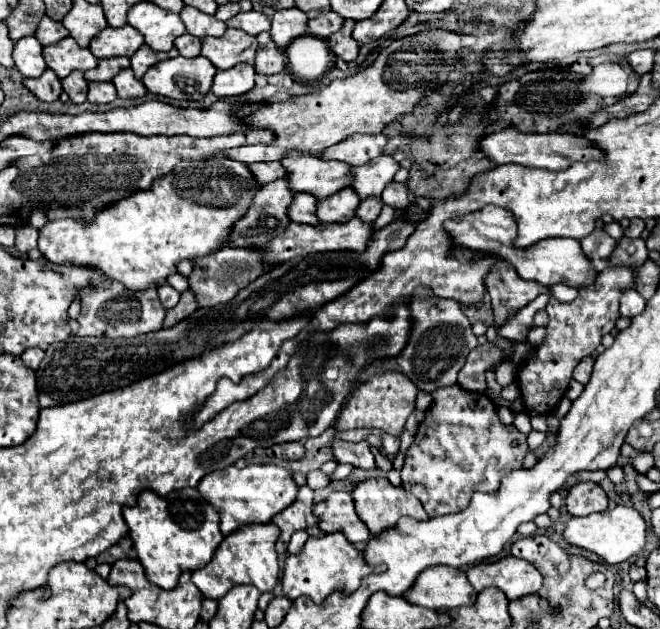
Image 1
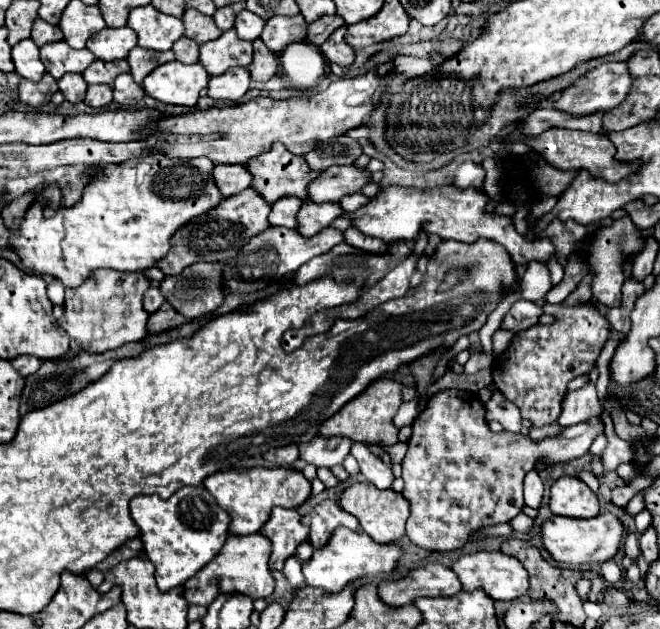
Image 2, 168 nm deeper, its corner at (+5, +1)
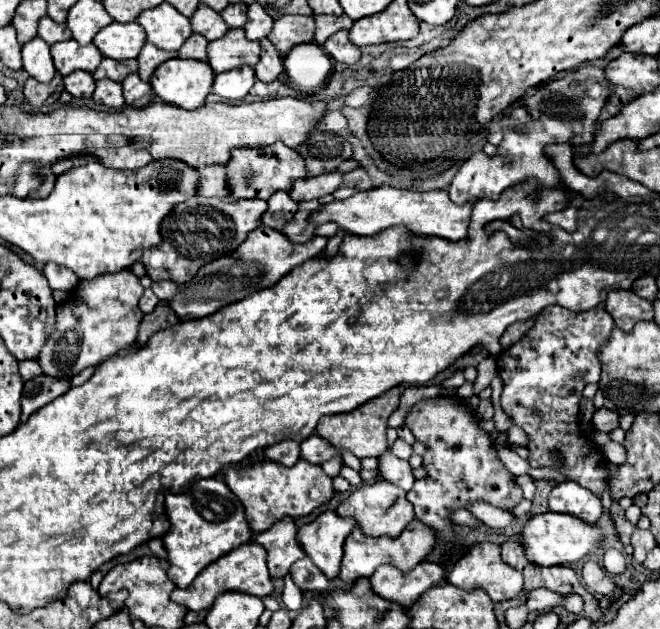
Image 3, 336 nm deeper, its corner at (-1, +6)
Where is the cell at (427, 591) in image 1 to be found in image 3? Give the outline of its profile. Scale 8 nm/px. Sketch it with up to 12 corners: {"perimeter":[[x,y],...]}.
{"perimeter":[[430,560],[408,574],[384,566],[370,576],[378,596],[408,608],[442,584],[446,568]]}

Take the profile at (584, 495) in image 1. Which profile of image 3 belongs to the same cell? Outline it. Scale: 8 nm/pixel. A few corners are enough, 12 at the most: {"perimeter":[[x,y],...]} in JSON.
{"perimeter":[[576,482],[554,486],[552,512],[596,524],[600,498]]}

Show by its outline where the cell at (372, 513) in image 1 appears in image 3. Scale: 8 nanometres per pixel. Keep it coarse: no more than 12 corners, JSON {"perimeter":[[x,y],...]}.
{"perimeter":[[362,484],[338,508],[368,536],[396,538],[414,520],[406,492]]}

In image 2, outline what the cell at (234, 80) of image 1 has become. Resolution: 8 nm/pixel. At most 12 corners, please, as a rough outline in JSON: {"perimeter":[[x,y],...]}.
{"perimeter":[[246,67],[210,77],[208,97],[238,103],[250,87]]}

